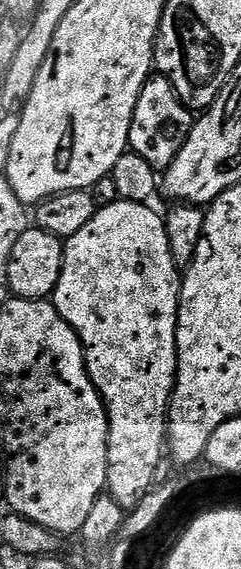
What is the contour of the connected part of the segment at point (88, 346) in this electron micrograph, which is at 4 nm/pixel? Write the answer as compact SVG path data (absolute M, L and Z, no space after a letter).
M119 199L114 203L99 207L96 210L93 221L85 224L85 229L73 233L73 237L66 239L63 245L63 264L61 265L61 277L55 286L53 302L57 313L77 333L77 337L83 342L83 350L87 360L87 372L93 381L93 385L99 390L103 404L107 410L107 485L106 494L117 501L125 509L130 509L143 500L156 486L153 481L153 472L156 470L157 461L165 454L167 446L167 409L171 405L171 394L175 388L175 370L177 369L177 321L179 320L179 289L181 286L181 271L175 266L173 253L169 249L169 233L162 214L151 208L147 203L134 203Z

